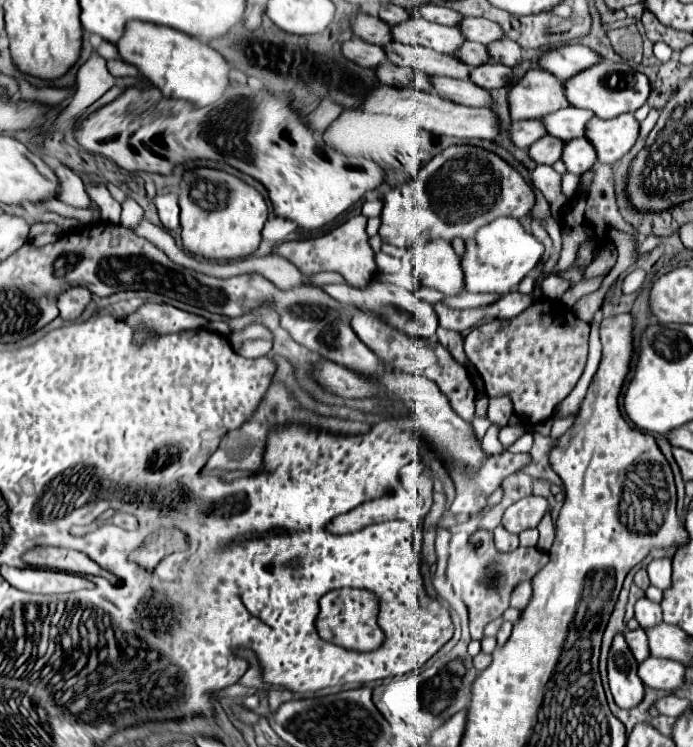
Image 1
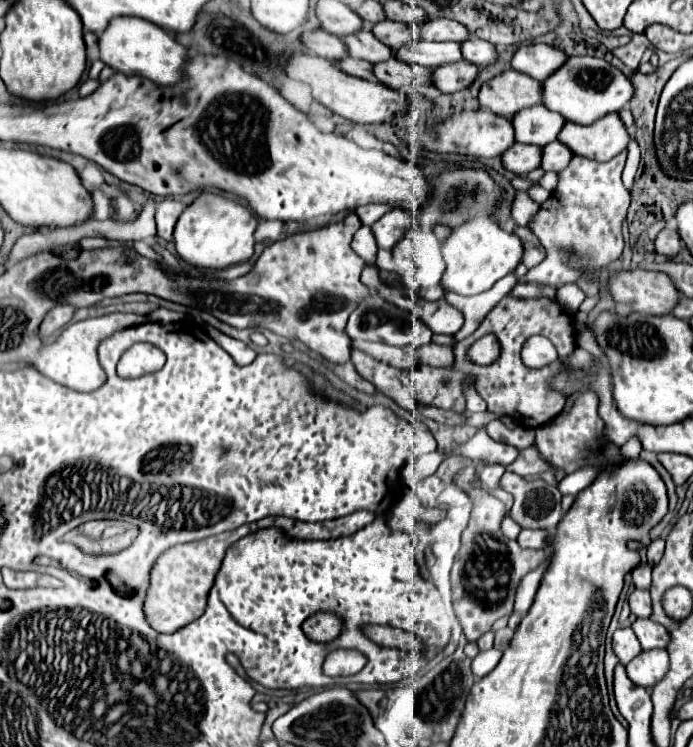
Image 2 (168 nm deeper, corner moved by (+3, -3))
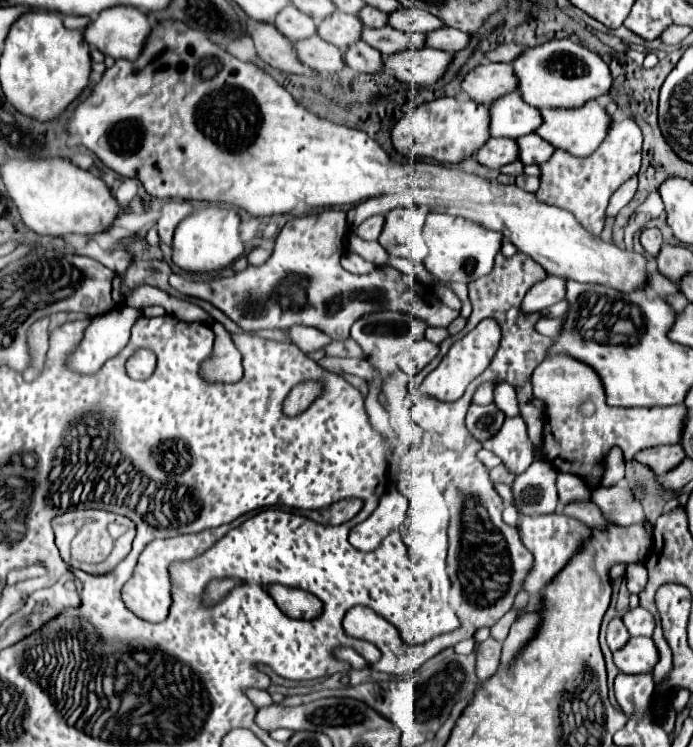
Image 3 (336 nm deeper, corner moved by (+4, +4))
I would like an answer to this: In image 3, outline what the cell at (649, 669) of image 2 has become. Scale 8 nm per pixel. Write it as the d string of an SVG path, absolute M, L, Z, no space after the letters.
M632 637L624 647L614 651L614 663L622 673L648 673L658 663L658 651L650 637Z

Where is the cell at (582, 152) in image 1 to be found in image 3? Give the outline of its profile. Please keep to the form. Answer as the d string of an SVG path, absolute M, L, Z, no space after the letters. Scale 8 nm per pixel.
M530 133L526 137L518 137L518 161L522 161L524 165L540 165L542 161L548 161L550 153L554 151L554 147L550 147L548 141L542 141L542 137Z

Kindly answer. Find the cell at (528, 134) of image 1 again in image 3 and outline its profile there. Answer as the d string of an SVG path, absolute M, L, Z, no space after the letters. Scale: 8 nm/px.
M440 97L430 103L414 107L404 115L392 129L392 147L405 158L426 160L434 163L460 163L466 157L472 157L478 145L488 141L490 115L488 109L468 97Z

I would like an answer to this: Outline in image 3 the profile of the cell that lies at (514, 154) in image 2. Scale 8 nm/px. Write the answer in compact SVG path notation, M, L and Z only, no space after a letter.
M488 139L474 153L474 159L488 169L500 169L502 165L508 165L518 159L518 145L510 139Z

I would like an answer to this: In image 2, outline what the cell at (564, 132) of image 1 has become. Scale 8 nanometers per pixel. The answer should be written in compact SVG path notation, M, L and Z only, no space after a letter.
M543 106L527 108L525 112L519 112L519 116L513 116L511 122L515 124L515 140L535 146L547 146L549 142L555 142L567 124L559 112L551 112Z

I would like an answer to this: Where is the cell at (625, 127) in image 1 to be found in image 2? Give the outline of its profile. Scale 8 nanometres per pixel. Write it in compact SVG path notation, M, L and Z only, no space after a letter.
M613 112L611 116L603 116L603 120L589 126L567 122L559 140L579 156L607 162L627 148L629 134L619 114Z

